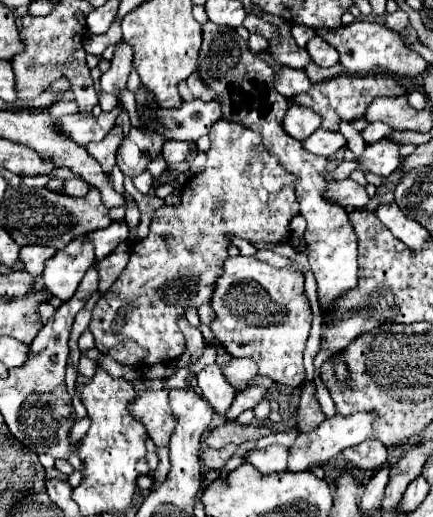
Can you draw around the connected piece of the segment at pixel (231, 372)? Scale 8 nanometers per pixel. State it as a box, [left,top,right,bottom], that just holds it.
[223,357,257,391]

